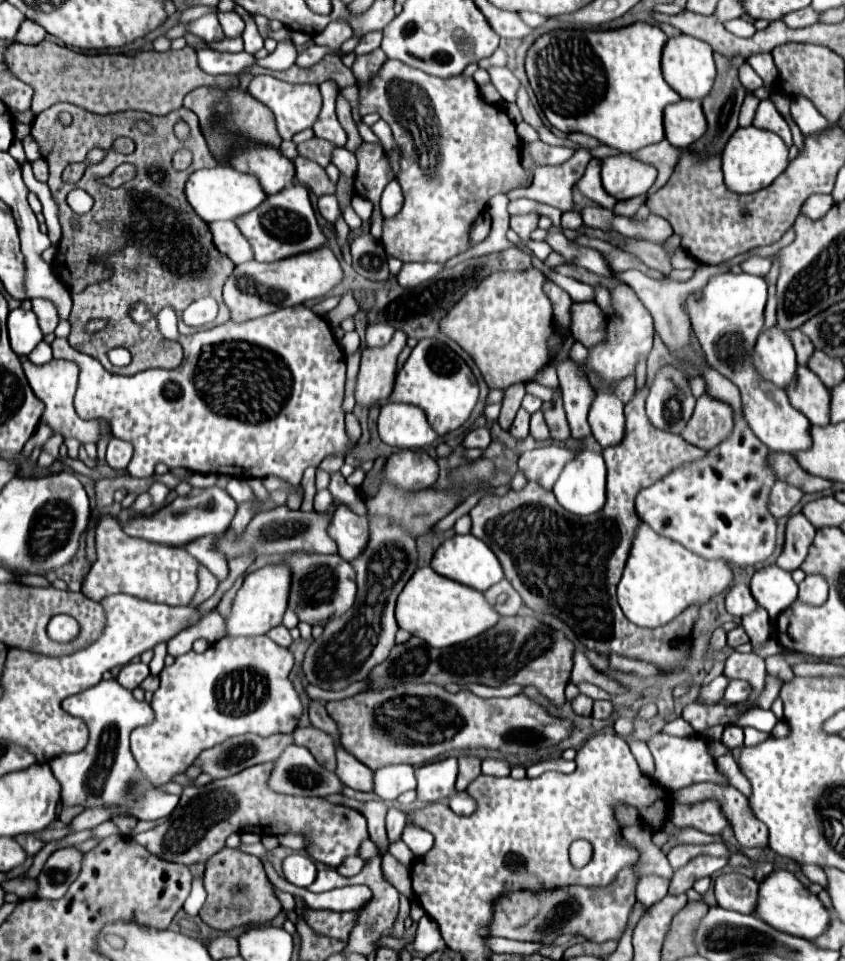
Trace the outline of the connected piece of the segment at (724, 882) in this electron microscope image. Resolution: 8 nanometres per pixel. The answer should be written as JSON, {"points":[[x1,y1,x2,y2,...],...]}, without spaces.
{"points":[[724,873,714,881,714,895,720,907,738,913,754,913,758,881,740,873]]}

